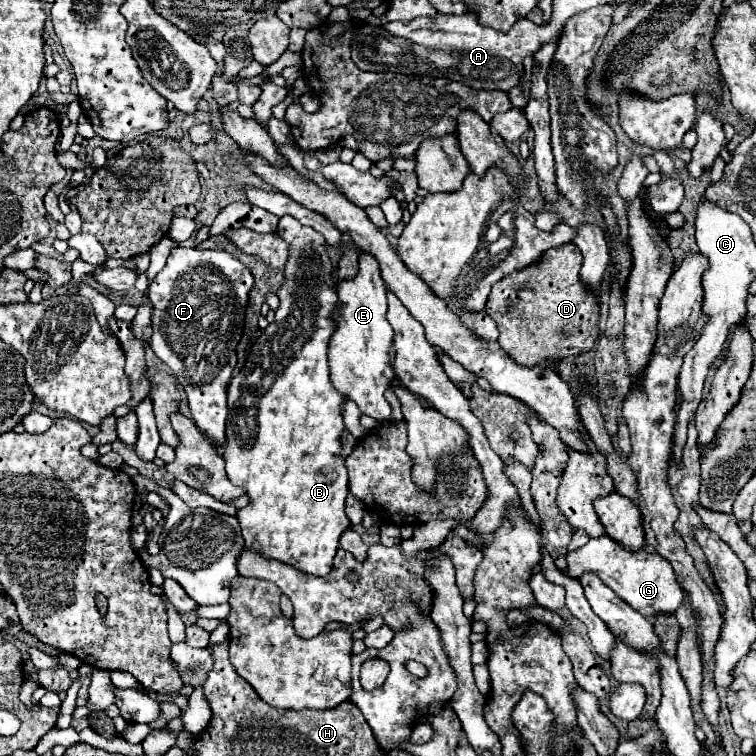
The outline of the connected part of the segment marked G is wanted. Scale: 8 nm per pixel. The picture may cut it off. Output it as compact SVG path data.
M600 536L592 538L586 546L568 552L566 554L566 573L560 570L562 574L572 578L578 578L584 572L594 572L602 578L602 582L614 590L614 594L628 602L636 612L640 612L644 618L654 618L656 614L672 614L678 610L682 604L684 592L680 590L672 566L660 558L658 554L648 554L646 550L640 552L628 552L614 540Z

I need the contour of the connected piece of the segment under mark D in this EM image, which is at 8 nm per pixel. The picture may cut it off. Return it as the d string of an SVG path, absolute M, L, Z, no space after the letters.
M574 242L550 248L540 262L502 278L490 292L486 312L498 324L500 346L522 366L560 362L588 352L598 338L600 302L580 280L582 254Z

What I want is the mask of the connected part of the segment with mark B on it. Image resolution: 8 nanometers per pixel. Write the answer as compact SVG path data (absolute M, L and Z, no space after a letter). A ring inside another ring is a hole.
M282 216L280 222L278 222L278 230L276 230L288 244L290 244L290 258L286 262L286 270L284 270L284 286L280 288L280 308L276 310L276 320L274 324L270 324L262 336L252 344L248 356L246 356L246 362L244 366L238 370L238 374L230 380L230 386L228 386L228 422L226 422L226 446L224 446L224 462L226 462L226 472L228 472L228 480L234 484L234 486L240 486L246 490L248 498L250 498L250 504L246 508L240 508L236 518L240 522L240 530L242 530L242 536L244 536L244 550L250 548L250 550L256 550L260 552L264 558L268 560L280 560L284 564L290 564L294 566L296 570L304 572L304 574L312 574L312 576L324 576L332 570L332 560L338 552L338 546L340 546L340 536L350 528L350 520L346 516L346 510L344 510L344 500L346 500L346 494L348 494L348 472L344 468L344 458L340 456L340 434L344 430L344 422L342 422L342 416L340 416L340 408L342 404L346 402L346 398L334 390L332 382L330 382L330 376L328 376L328 360L326 360L326 348L328 348L328 338L332 336L332 312L336 308L336 288L330 286L330 274L334 270L330 258L328 258L328 246L322 238L322 234L318 234L316 230L308 228L308 226L302 226L296 218L292 216Z

